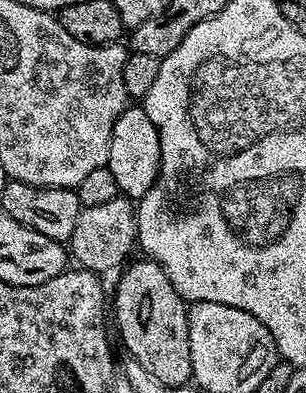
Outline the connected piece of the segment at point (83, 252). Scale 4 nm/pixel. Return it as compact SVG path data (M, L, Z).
M119 196L108 200L108 204L82 207L76 216L76 228L72 228L72 236L68 240L68 250L81 269L106 276L109 270L117 271L131 257L130 249L135 249L137 241L138 215L135 203L125 196Z

